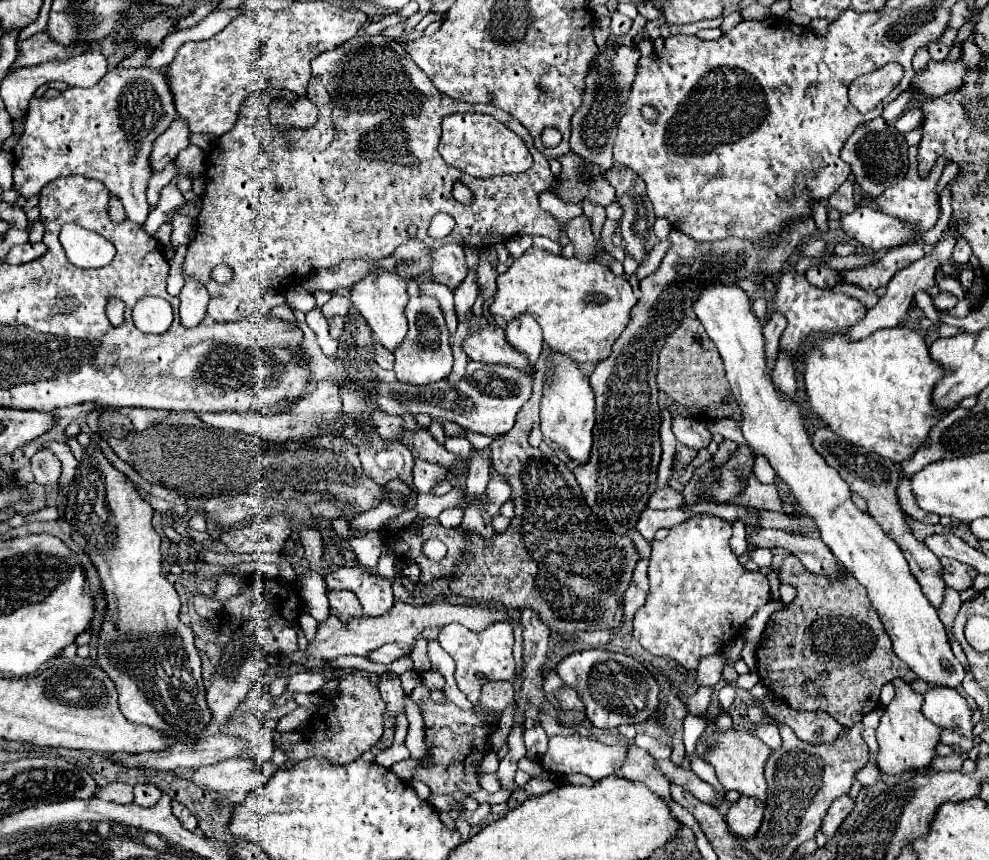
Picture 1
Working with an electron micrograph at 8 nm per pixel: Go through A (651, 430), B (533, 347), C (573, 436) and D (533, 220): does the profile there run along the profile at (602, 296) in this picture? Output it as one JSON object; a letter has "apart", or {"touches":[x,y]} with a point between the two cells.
{"A":{"touches":[620,333]},"B":{"touches":[535,321]},"C":{"touches":[566,355]},"D":{"touches":[583,260]}}

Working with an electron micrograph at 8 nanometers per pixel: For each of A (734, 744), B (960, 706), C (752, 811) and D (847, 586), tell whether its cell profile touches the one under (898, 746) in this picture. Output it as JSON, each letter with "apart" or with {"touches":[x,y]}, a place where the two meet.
{"A":"apart","B":{"touches":[926,717]},"C":"apart","D":{"touches":[901,677]}}

